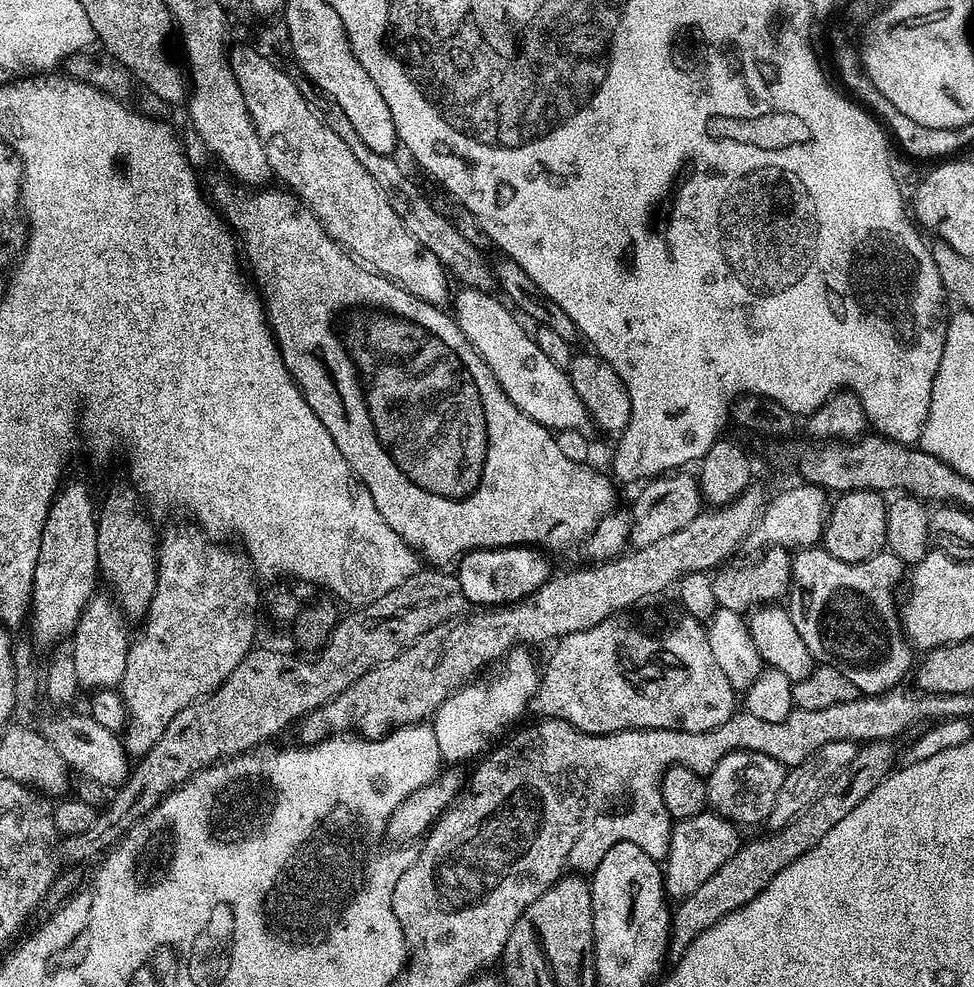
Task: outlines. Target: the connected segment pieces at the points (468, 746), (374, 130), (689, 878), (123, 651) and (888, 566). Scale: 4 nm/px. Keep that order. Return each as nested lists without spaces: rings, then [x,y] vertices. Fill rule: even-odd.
[[[516,646],[513,649],[509,656],[507,653],[491,669],[493,672],[489,680],[484,680],[481,684],[476,684],[477,682],[465,684],[463,688],[450,693],[442,702],[442,706],[438,706],[436,715],[431,717],[430,723],[438,738],[441,761],[448,763],[449,760],[452,763],[449,765],[456,766],[459,760],[487,753],[494,742],[499,741],[509,731],[507,728],[524,711],[526,713],[529,711],[532,695],[540,685],[541,669],[538,664],[536,668],[531,654],[528,653],[531,651],[527,647]]]
[[[322,54],[322,90],[342,106],[346,118],[350,118],[350,126],[358,133],[358,138],[370,146],[370,150],[383,156],[392,156],[398,148],[394,117],[390,114],[390,106],[386,106],[386,98],[374,86],[374,78],[362,70],[362,62],[358,62],[355,54]]]
[[[711,810],[702,811],[697,816],[685,820],[675,821],[668,854],[662,861],[665,893],[669,897],[676,896],[675,898],[694,894],[694,890],[698,890],[698,886],[702,886],[702,882],[706,882],[710,874],[719,870],[739,850],[742,843],[740,832],[741,829],[731,820],[726,820]]]
[[[93,595],[82,610],[76,631],[70,637],[72,643],[72,662],[70,669],[77,674],[77,682],[81,689],[97,690],[101,688],[115,689],[126,670],[126,658],[130,643],[129,625],[120,610],[119,604],[111,595]]]
[[[822,546],[799,549],[792,556],[792,585],[788,588],[786,607],[802,642],[810,650],[813,661],[842,670],[861,694],[879,696],[897,687],[913,667],[914,649],[908,643],[898,619],[896,583],[906,576],[906,565],[892,552],[882,550],[862,562],[842,562]]]

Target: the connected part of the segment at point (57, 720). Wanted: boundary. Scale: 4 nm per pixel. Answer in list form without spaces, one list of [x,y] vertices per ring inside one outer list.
[[[68,712],[65,716],[56,716],[42,728],[48,741],[62,754],[73,773],[81,772],[85,781],[101,784],[112,790],[124,783],[130,775],[130,756],[124,751],[124,743],[117,733],[100,726],[89,714],[79,716],[76,712]]]

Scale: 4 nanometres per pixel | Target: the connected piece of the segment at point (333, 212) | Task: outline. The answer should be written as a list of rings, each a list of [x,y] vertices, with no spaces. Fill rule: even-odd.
[[[251,43],[240,44],[236,49],[233,47],[227,55],[238,87],[242,90],[242,97],[246,100],[246,109],[250,112],[258,138],[265,147],[275,179],[280,179],[281,185],[291,189],[319,218],[321,226],[340,243],[340,247],[351,253],[357,261],[363,262],[380,275],[387,276],[422,302],[437,306],[447,305],[447,300],[448,303],[450,300],[450,276],[445,272],[442,262],[438,262],[438,258],[434,258],[434,254],[430,254],[430,250],[426,250],[422,242],[418,242],[418,238],[414,238],[414,234],[410,234],[410,230],[402,226],[402,218],[394,214],[394,206],[386,202],[386,194],[378,190],[378,182],[374,182],[374,178],[366,174],[362,162],[358,162],[358,158],[350,154],[350,146],[346,146],[346,142],[342,142],[342,138],[338,138],[338,134],[334,134],[334,130],[330,130],[330,126],[317,116],[306,98],[302,98],[292,79],[278,70],[274,62],[262,58],[262,54],[258,54]]]

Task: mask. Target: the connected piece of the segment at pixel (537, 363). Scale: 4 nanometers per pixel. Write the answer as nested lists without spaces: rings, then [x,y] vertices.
[[[461,287],[459,291],[454,296],[456,324],[462,334],[466,334],[474,351],[484,359],[486,366],[490,366],[506,398],[510,398],[510,402],[514,402],[514,406],[518,406],[522,414],[534,418],[534,422],[553,433],[564,430],[591,433],[594,428],[592,417],[586,406],[582,406],[582,398],[578,398],[567,371],[554,366],[554,362],[550,362],[550,358],[546,358],[546,354],[538,350],[538,342],[530,335],[529,329],[527,332],[516,321],[517,313],[499,295],[496,297],[492,292],[465,287]]]

